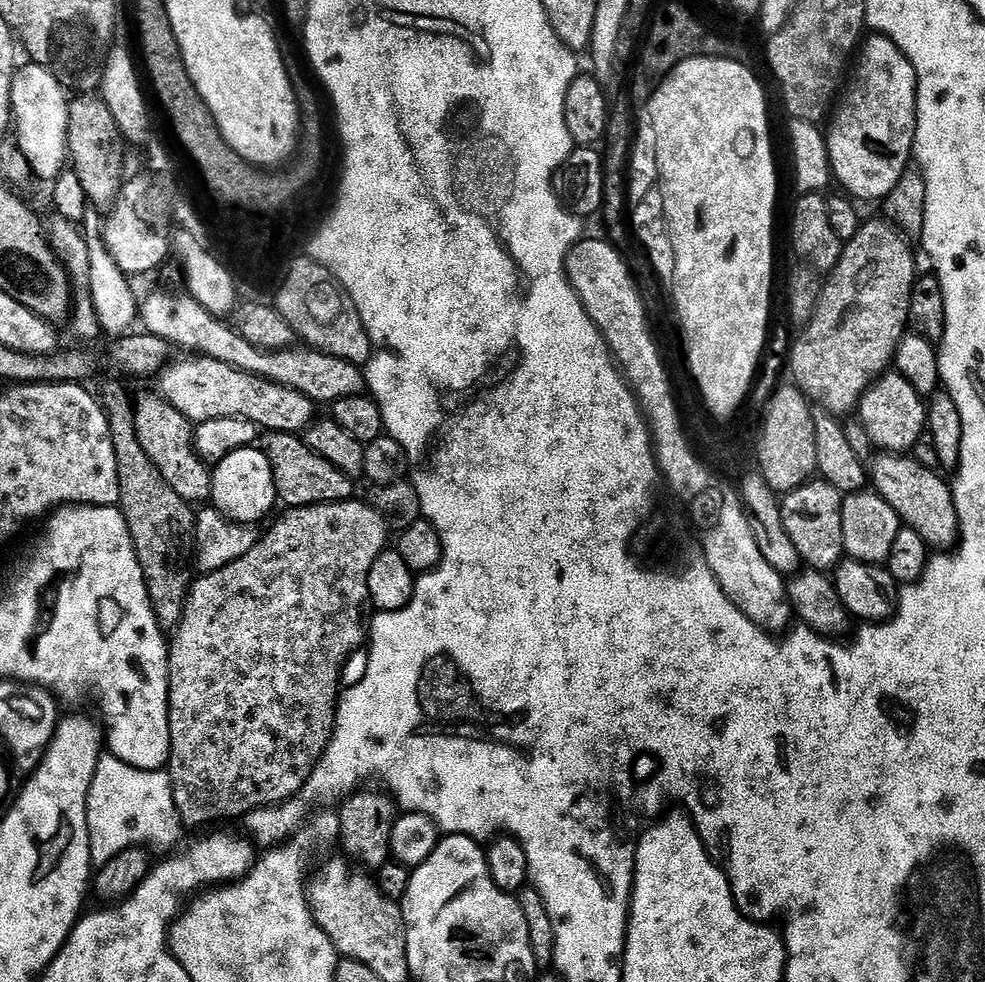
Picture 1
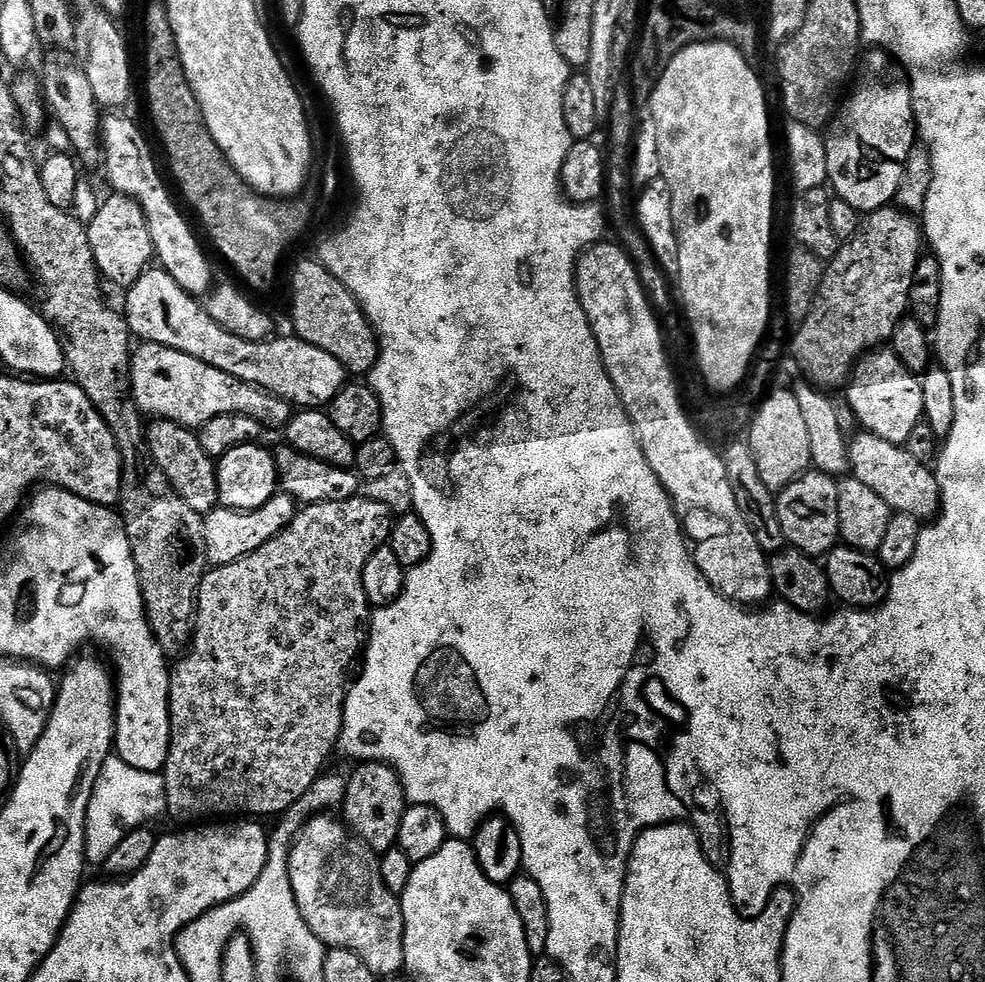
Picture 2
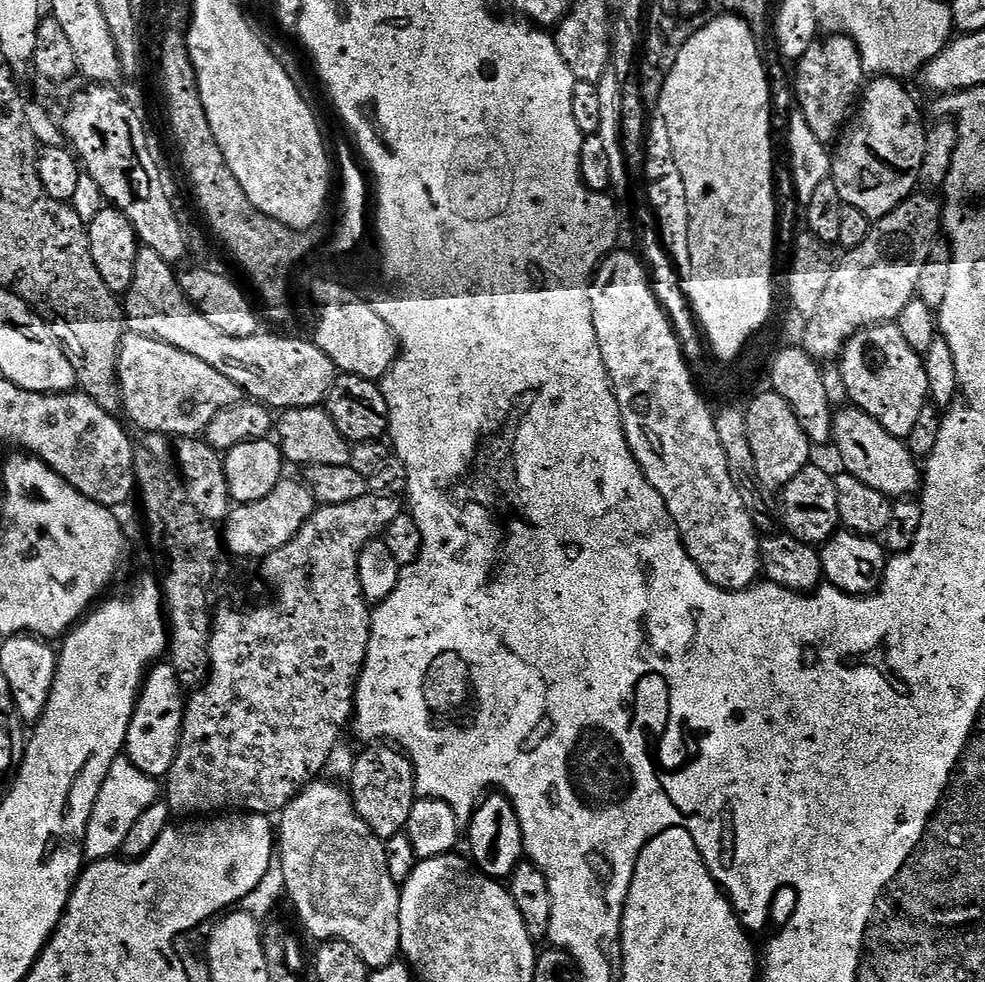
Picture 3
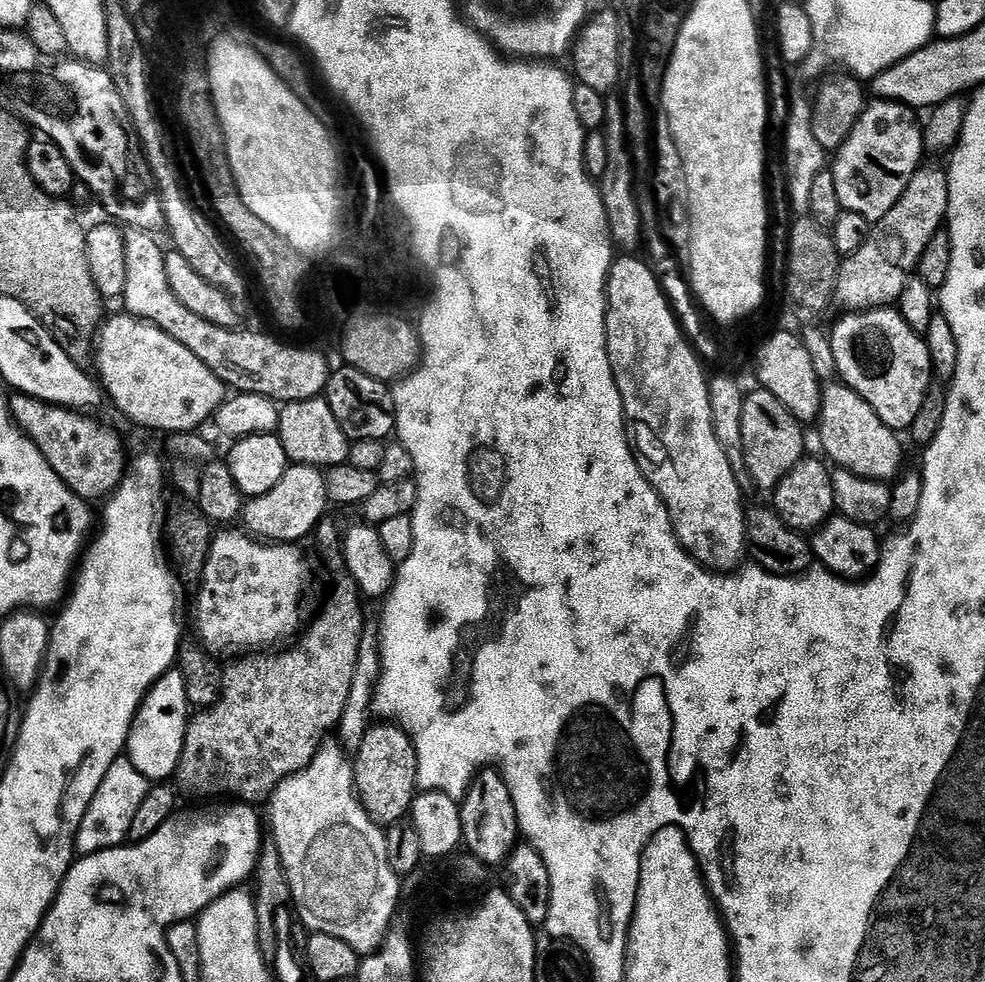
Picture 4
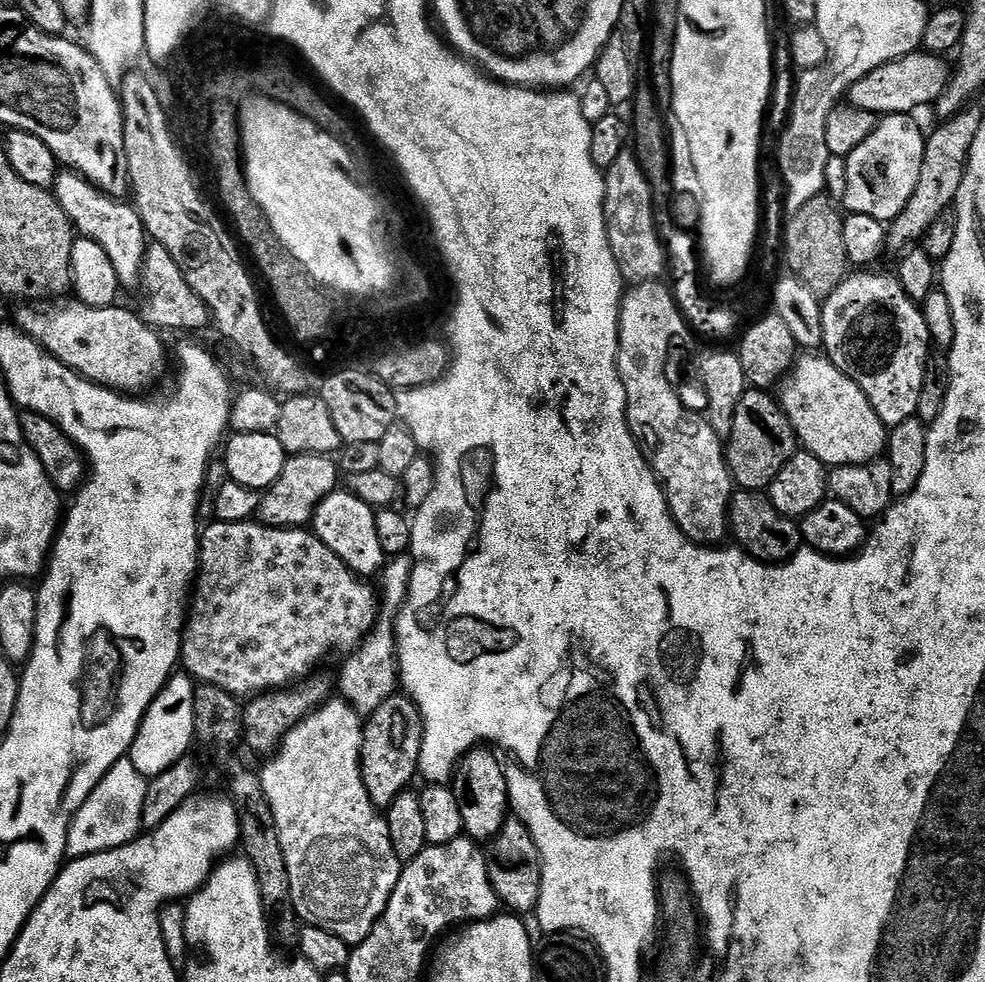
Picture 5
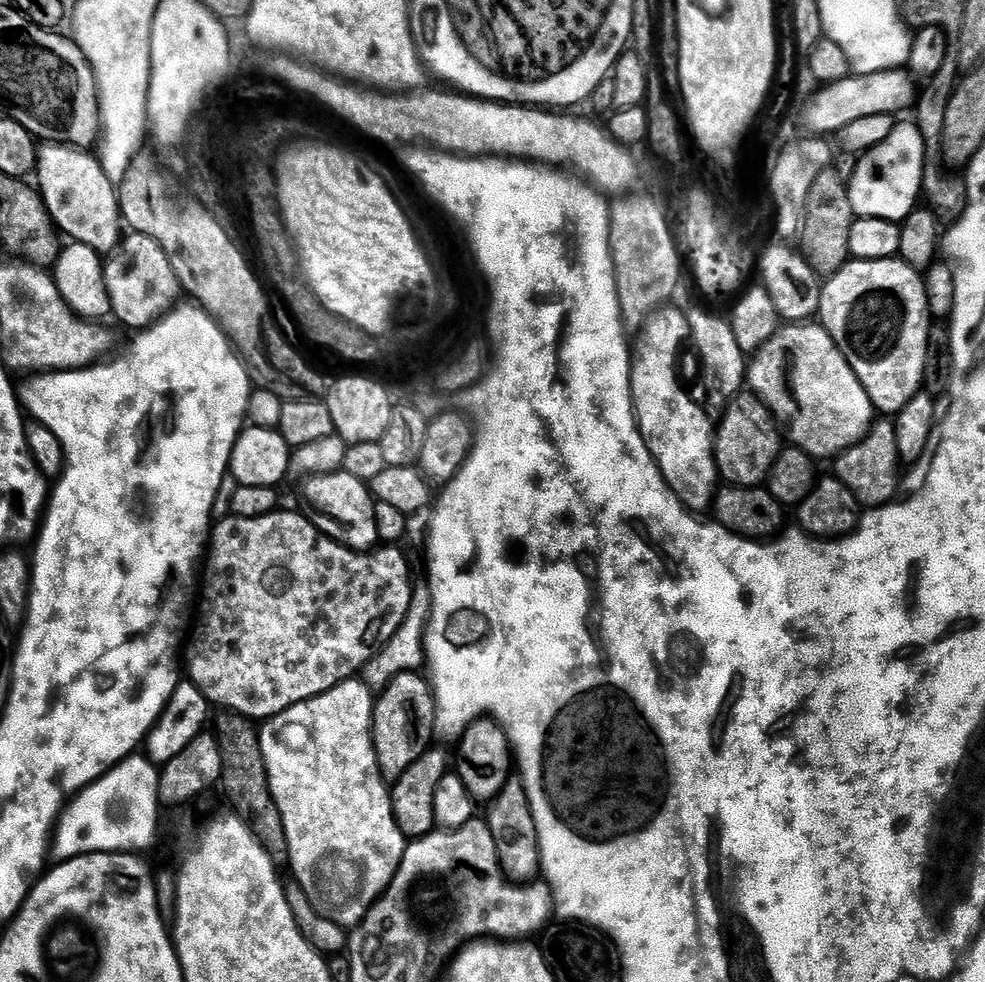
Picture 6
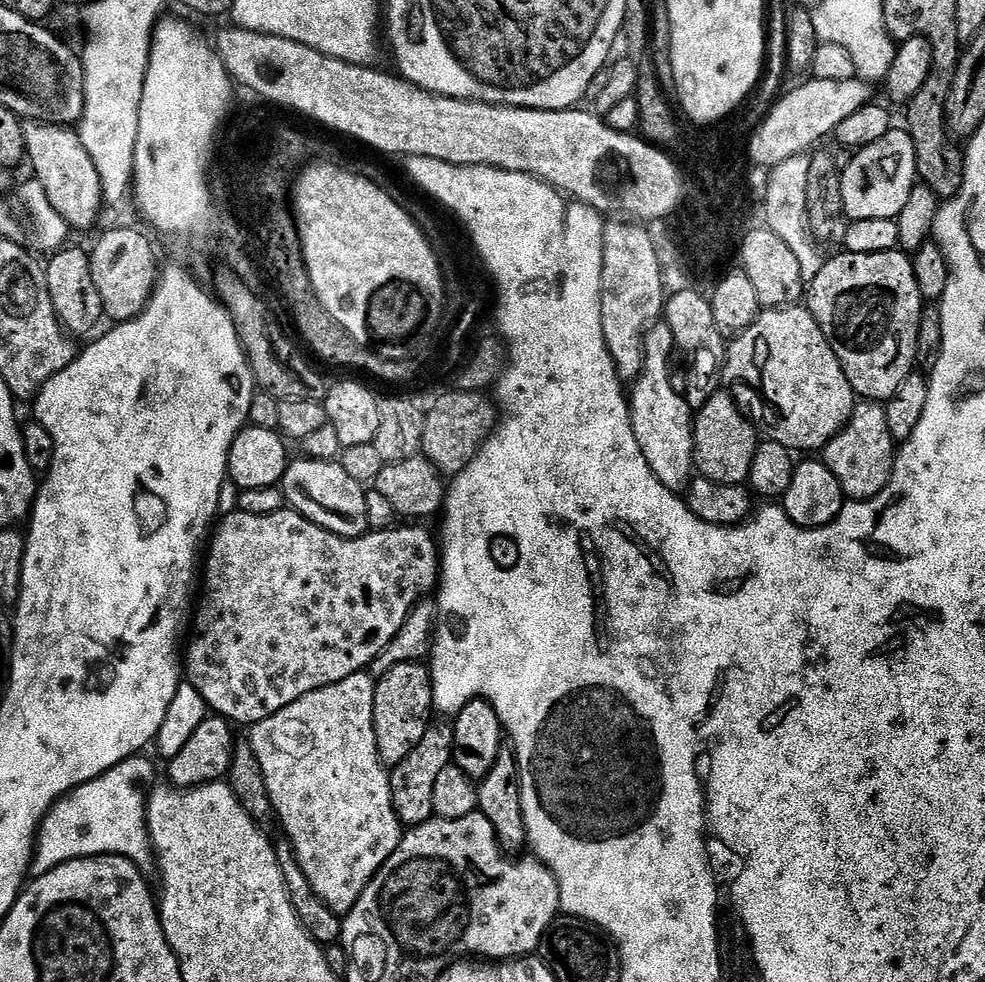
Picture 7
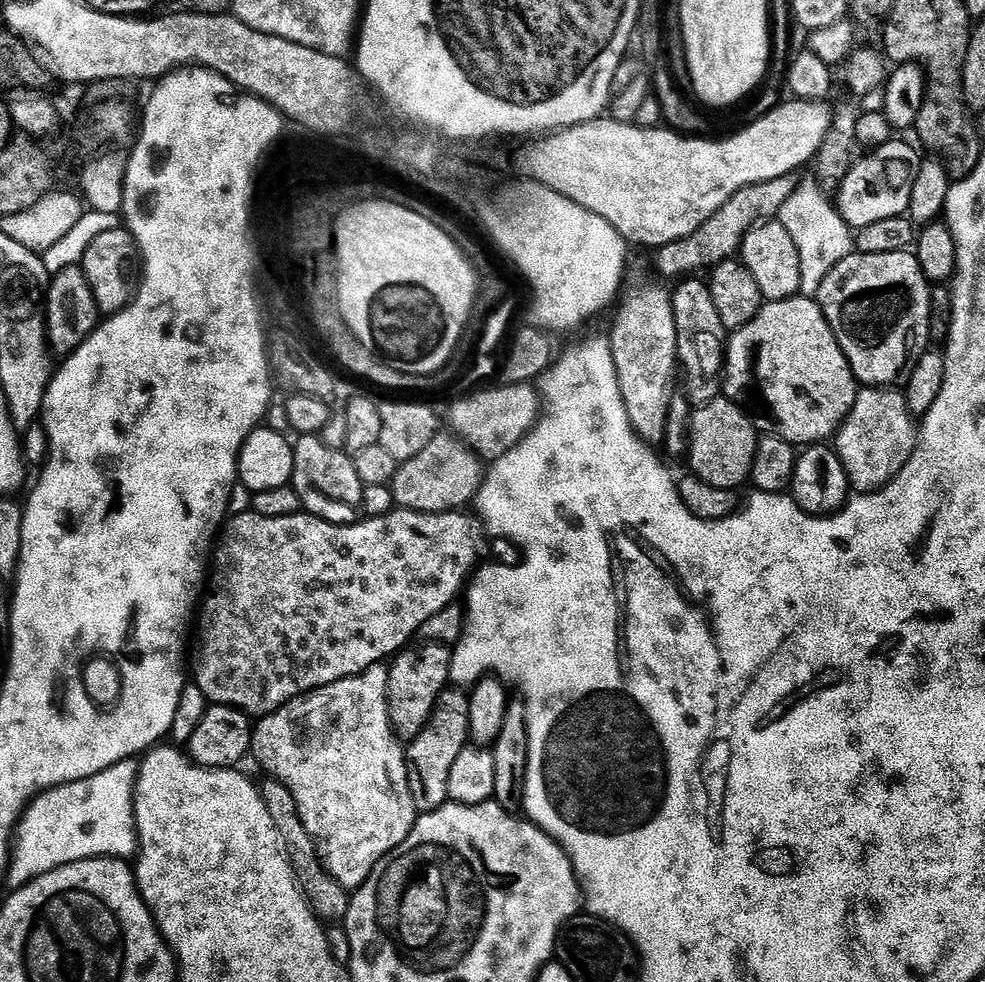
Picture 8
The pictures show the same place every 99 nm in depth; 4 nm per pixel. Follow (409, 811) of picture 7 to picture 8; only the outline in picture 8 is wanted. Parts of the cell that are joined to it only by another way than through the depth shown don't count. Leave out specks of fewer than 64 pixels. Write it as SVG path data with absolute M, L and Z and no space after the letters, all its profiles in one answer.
M445 691L442 696L443 706L437 707L428 720L428 725L421 730L420 735L407 745L408 748L408 776L406 772L406 783L410 790L413 809L417 813L433 812L442 805L449 803L448 783L450 782L450 769L458 754L462 754L464 748L469 747L470 737L468 735L468 700L460 697L458 693Z

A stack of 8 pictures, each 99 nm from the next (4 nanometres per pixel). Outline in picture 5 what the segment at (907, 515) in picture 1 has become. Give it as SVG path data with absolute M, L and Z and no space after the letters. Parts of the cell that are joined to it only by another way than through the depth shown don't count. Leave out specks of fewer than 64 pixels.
M804 354L791 367L790 375L783 381L784 389L778 392L778 403L788 415L796 439L803 451L813 452L825 466L842 464L869 464L871 460L881 459L888 447L889 429L874 414L874 406L866 398L866 394L838 366L834 366L827 355Z

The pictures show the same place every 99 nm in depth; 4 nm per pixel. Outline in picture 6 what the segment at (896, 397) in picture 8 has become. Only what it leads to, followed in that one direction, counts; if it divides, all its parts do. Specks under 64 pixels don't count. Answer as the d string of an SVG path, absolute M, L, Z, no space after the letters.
M880 418L869 428L863 440L835 457L834 475L856 495L857 501L865 509L878 508L881 504L891 504L897 499L896 487L900 484L902 461L895 438L896 425L891 419Z

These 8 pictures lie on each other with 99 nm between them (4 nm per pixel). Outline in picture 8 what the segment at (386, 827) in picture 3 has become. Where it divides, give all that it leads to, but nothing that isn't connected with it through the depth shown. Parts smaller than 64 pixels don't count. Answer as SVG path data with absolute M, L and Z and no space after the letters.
M430 642L422 647L426 648L418 652L401 651L391 661L388 670L388 720L393 733L404 742L414 741L428 725L452 675L452 653L443 643Z

